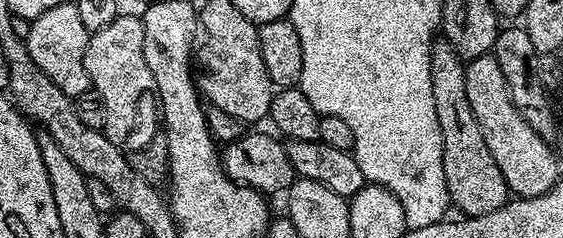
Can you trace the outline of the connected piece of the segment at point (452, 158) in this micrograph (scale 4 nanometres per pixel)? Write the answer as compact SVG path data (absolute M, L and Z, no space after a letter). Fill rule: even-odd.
M448 41L434 42L431 49L431 98L435 101L435 117L439 117L443 137L443 177L447 181L450 204L456 210L458 207L461 210L458 212L465 217L495 213L495 209L509 202L511 192L503 173L499 173L499 165L495 165L495 157L491 157L491 149L487 149L487 140L471 110L471 101L467 101L465 63Z

